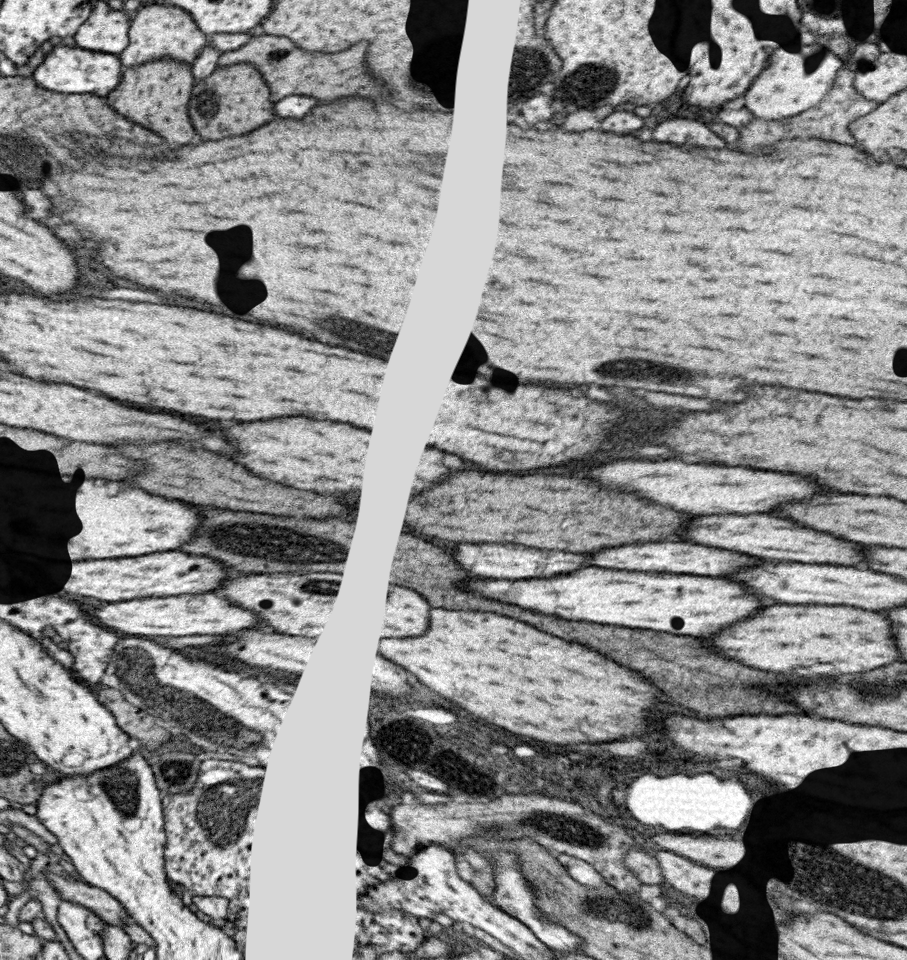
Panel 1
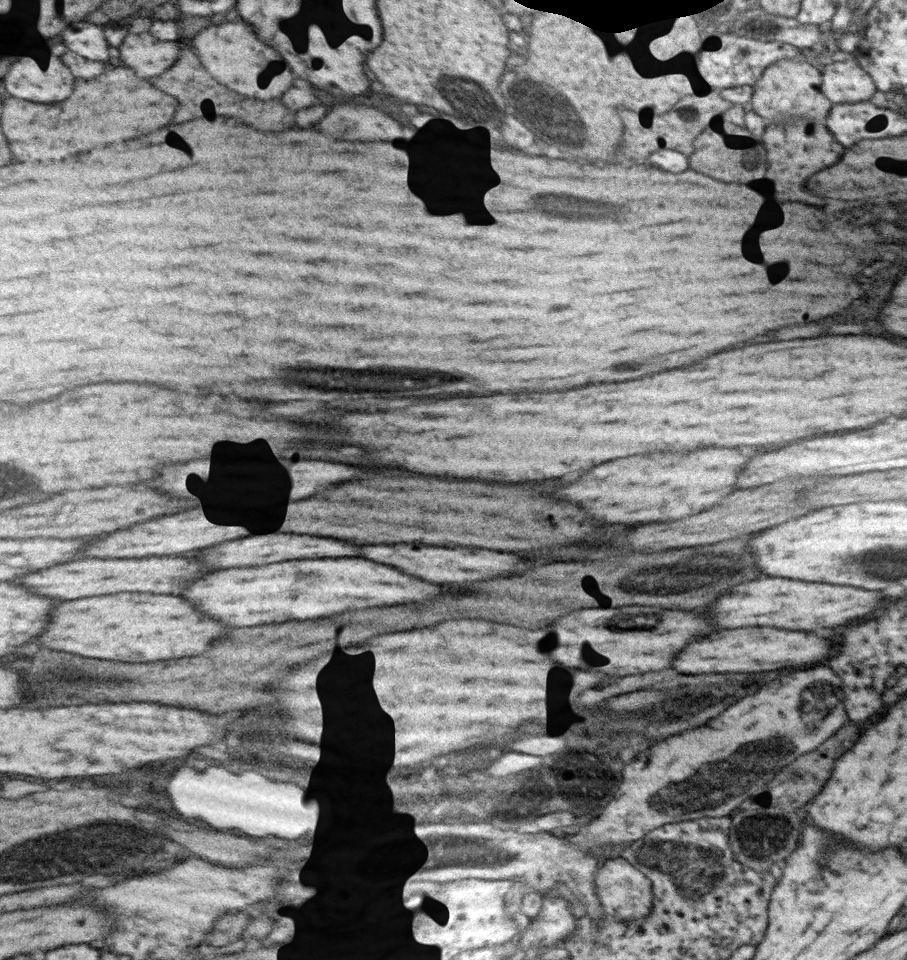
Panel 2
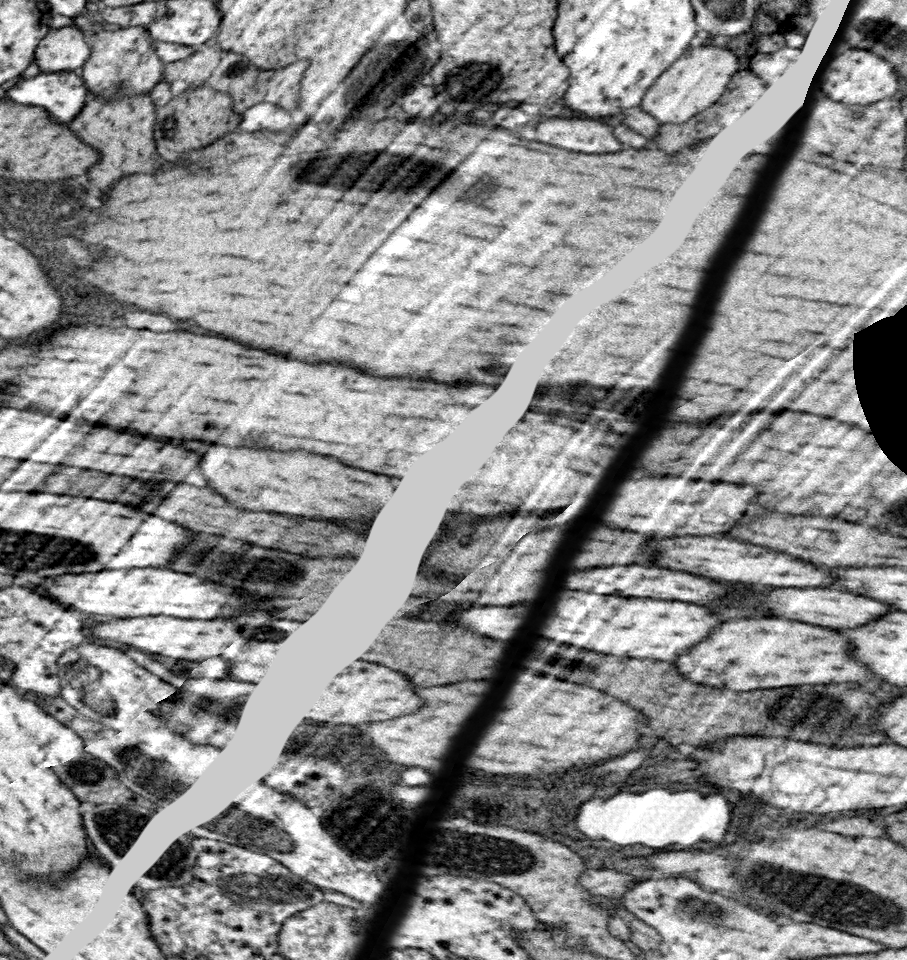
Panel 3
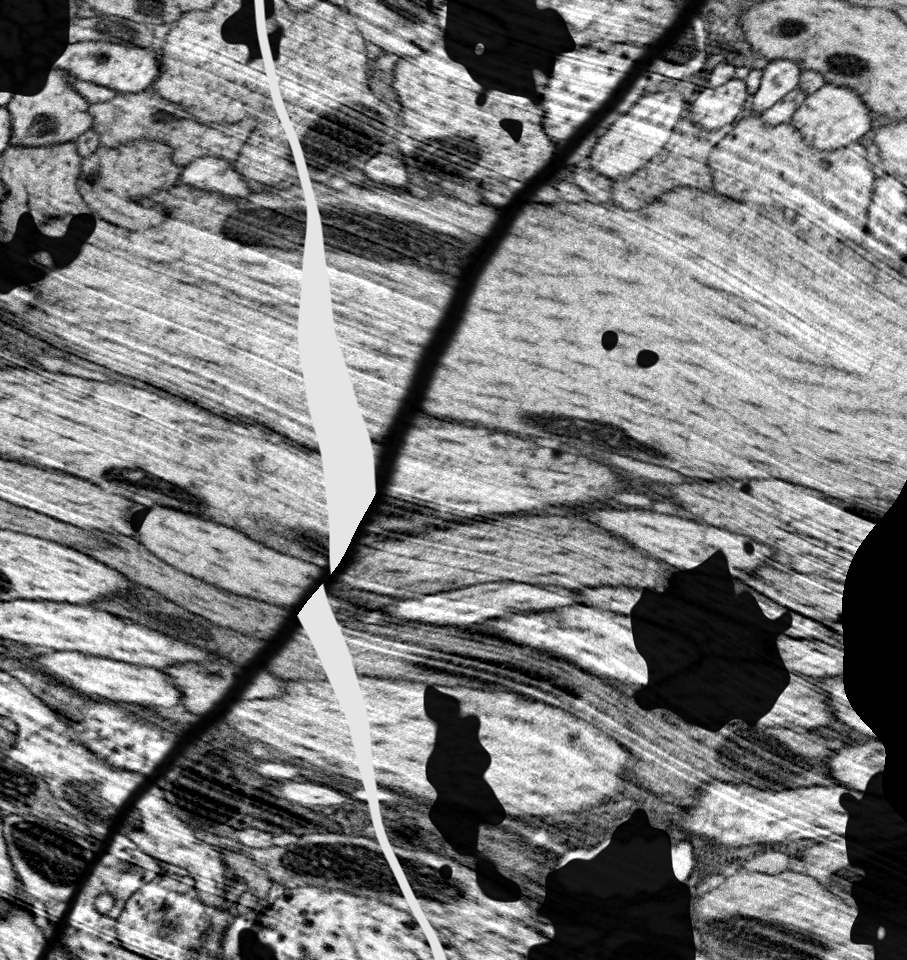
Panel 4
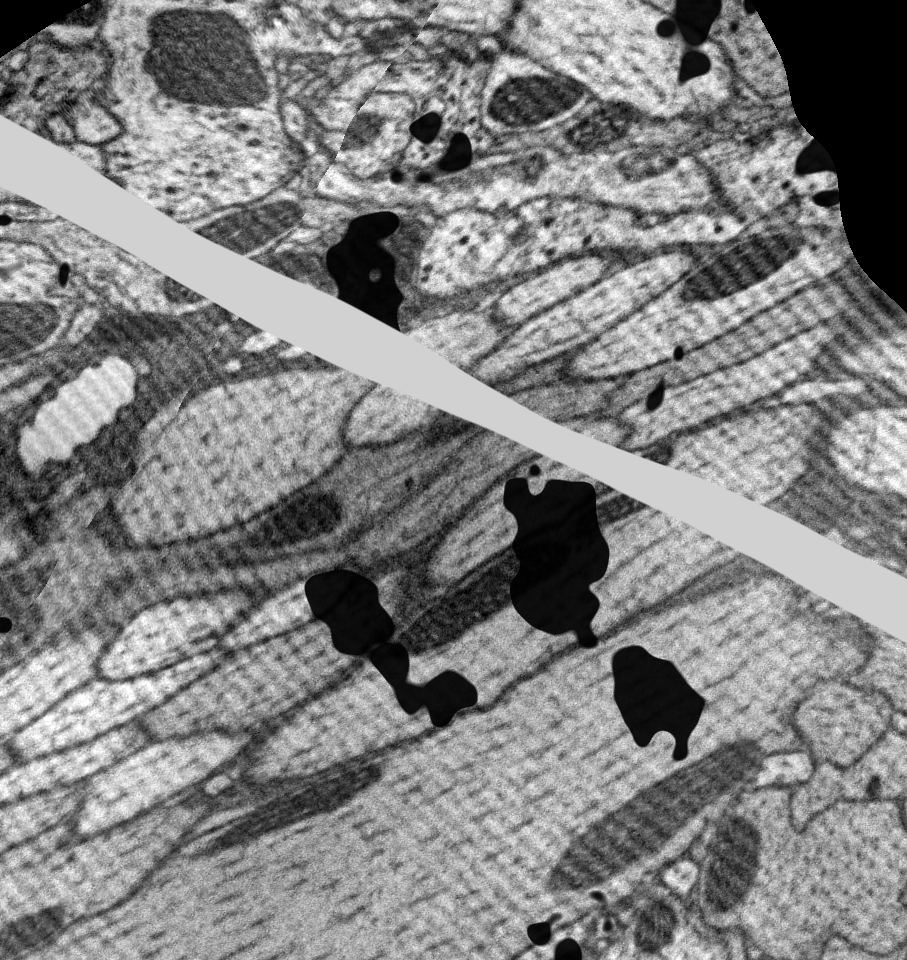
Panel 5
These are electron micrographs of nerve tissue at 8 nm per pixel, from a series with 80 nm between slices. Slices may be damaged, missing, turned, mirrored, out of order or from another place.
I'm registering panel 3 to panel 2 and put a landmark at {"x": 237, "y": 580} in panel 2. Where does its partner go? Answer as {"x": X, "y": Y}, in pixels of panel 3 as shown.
{"x": 645, "y": 612}

